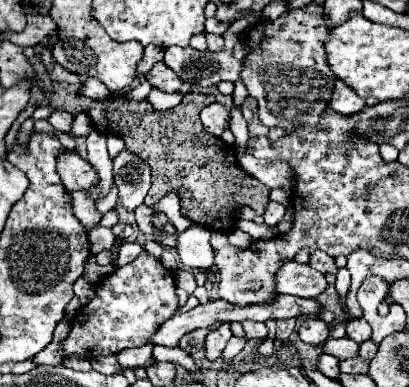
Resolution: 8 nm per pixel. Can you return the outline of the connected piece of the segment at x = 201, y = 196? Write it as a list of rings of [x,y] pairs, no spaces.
[[[44,47],[42,63],[54,81],[54,93],[50,97],[50,105],[54,109],[64,109],[72,115],[78,115],[80,111],[88,113],[92,125],[98,131],[106,135],[118,135],[126,143],[134,143],[134,153],[144,157],[144,161],[152,167],[152,189],[146,197],[148,205],[154,205],[170,191],[178,191],[180,209],[186,219],[226,235],[238,221],[238,205],[252,207],[258,216],[264,214],[270,189],[246,175],[236,163],[236,151],[222,139],[206,133],[200,123],[200,111],[204,105],[212,103],[212,97],[189,92],[178,106],[168,111],[166,117],[162,117],[162,113],[154,111],[148,101],[130,101],[124,95],[112,95],[106,101],[78,97],[76,79],[68,79],[72,73],[54,61],[50,47]]]

